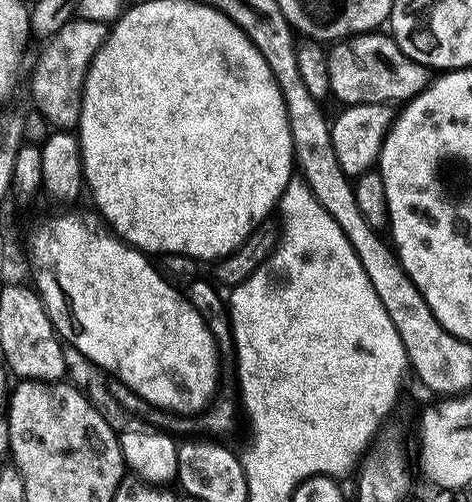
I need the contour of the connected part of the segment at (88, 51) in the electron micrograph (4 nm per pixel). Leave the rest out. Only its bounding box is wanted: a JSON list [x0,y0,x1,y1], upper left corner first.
[30,19,107,131]

